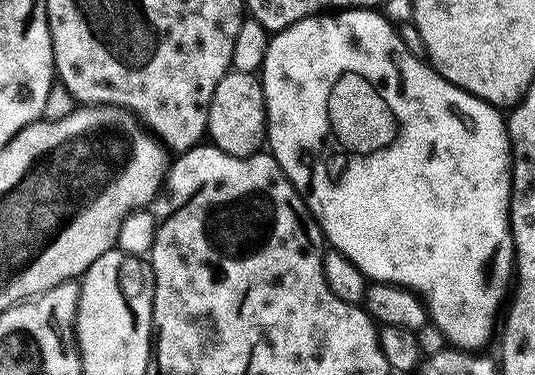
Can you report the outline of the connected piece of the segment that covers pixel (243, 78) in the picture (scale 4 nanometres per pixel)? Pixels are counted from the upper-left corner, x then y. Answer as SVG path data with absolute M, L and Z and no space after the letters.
M228 70L213 90L207 111L206 135L216 148L234 156L254 156L264 147L267 135L267 107L263 97L263 81L256 73Z

